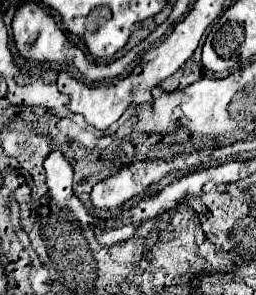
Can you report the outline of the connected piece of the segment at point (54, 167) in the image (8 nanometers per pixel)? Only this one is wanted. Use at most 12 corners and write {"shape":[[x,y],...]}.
{"shape":[[56,146],[46,158],[50,204],[69,209],[72,168]]}

